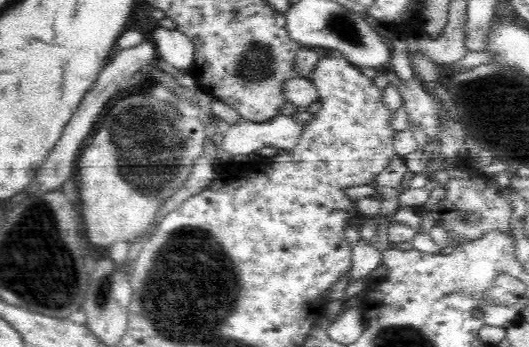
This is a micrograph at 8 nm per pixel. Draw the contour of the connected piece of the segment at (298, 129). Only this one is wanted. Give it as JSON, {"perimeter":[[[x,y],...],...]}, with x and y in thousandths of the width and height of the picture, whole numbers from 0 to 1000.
{"perimeter":[[[527,331],[499,352],[456,340],[412,401],[414,427],[442,452],[444,470],[505,421],[550,435],[565,412],[569,389],[573,354],[561,352],[554,334]]]}

